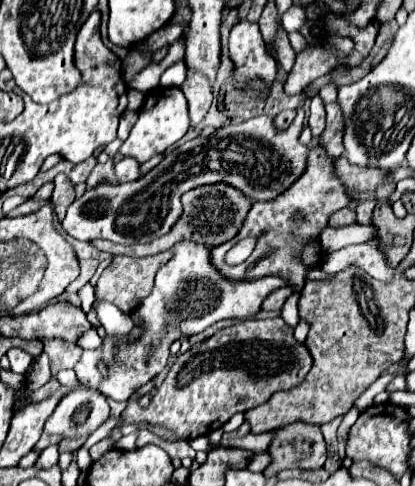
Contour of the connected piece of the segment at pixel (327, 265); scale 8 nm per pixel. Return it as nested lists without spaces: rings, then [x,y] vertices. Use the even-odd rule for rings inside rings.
[[[378,239],[360,243],[360,245],[348,245],[340,251],[328,253],[324,257],[324,269],[326,273],[336,273],[348,265],[360,267],[365,273],[380,281],[389,282],[393,278],[396,268],[389,267],[384,253],[382,253],[382,243]]]

